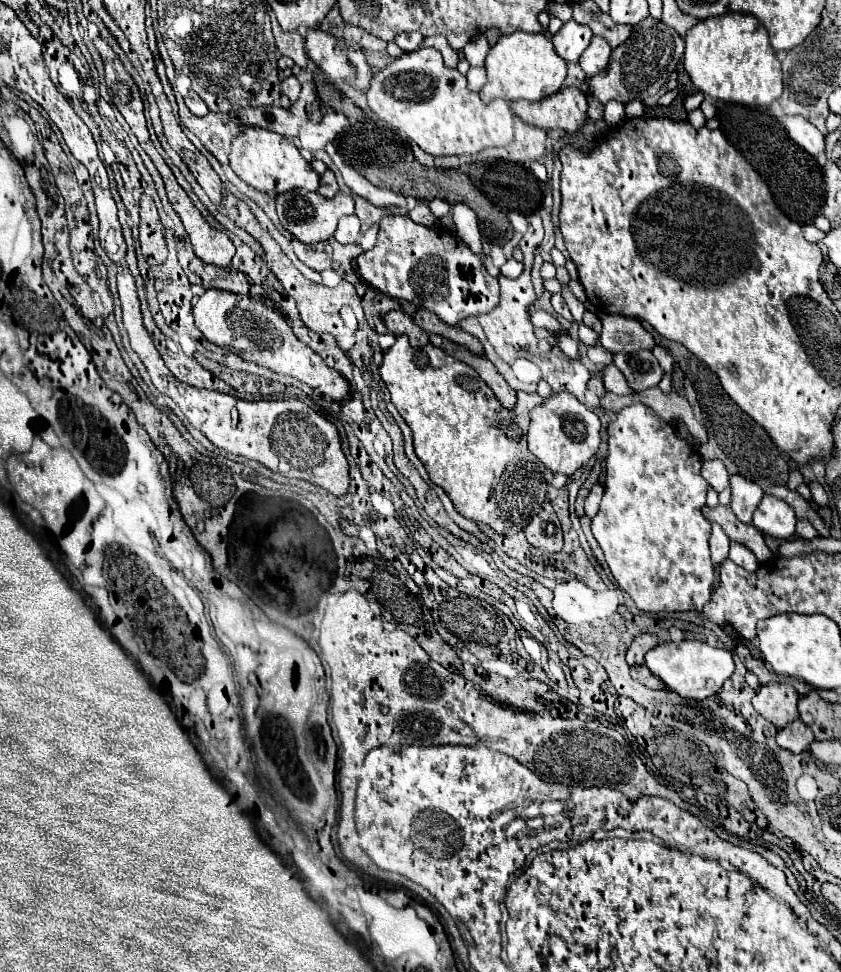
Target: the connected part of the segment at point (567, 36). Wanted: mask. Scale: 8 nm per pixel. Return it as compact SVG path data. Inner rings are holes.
M570 20L552 36L552 42L554 42L554 50L566 62L578 62L578 58L590 44L590 38L592 38L590 28L578 24L576 20Z

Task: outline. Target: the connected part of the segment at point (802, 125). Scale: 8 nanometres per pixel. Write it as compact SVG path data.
M784 116L782 124L788 130L790 138L796 144L800 144L806 152L810 152L814 156L824 152L824 136L822 136L822 132L814 124L810 124L806 118L802 118L802 116Z

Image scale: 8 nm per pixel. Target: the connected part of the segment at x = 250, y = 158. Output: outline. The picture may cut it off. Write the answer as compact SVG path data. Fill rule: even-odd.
M248 128L246 132L238 134L232 140L230 168L248 186L252 186L260 192L266 192L270 196L276 196L276 194L292 190L292 188L316 190L318 182L320 182L320 176L300 156L298 148L292 142L288 142L284 136L278 136L278 134L264 130L264 128Z

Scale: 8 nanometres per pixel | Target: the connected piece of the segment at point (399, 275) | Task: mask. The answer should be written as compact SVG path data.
M400 214L384 216L380 220L378 242L372 250L362 252L358 256L358 272L376 290L396 300L406 300L414 306L426 308L452 326L456 326L466 316L480 316L490 312L500 300L498 280L486 272L480 258L472 254L472 250L460 238L446 232L444 228L426 228L422 224L416 224L408 216L400 216Z

